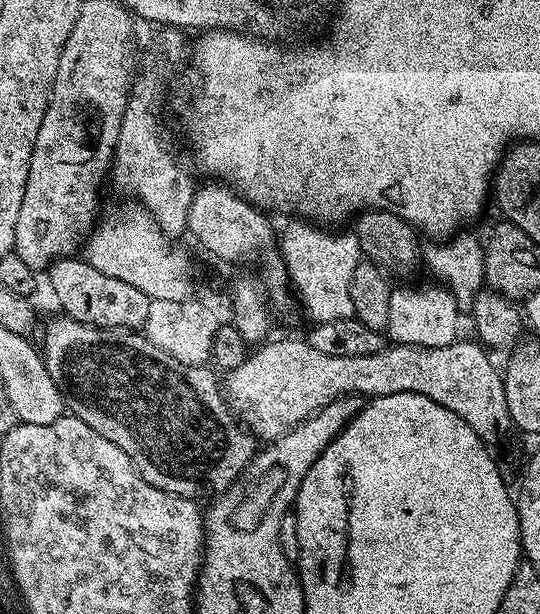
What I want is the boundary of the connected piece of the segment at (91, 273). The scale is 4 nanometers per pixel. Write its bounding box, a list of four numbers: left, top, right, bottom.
[47,257,152,331]

